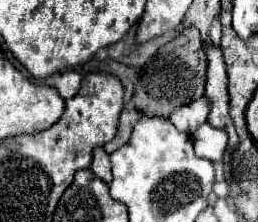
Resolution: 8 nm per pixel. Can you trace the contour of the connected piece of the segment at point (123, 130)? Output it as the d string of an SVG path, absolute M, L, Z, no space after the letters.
M124 110L120 114L120 126L118 126L118 134L114 136L114 140L110 140L108 144L104 144L104 150L108 154L112 154L114 150L118 150L120 146L124 146L128 140L130 140L130 132L132 132L132 126L136 124L136 120L140 120L144 114L140 114L138 110Z

